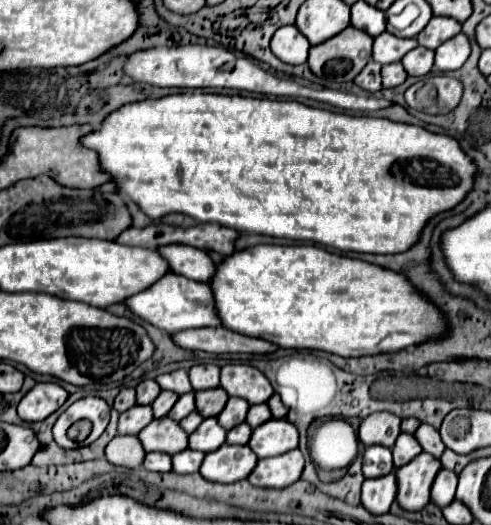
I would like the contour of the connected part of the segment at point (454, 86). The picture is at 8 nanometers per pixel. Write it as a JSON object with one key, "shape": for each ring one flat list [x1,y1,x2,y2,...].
{"shape":[[437,75,411,85,405,93,405,101,409,107,417,111,425,111,431,115,445,115,457,107,461,95,463,87,459,79]]}

